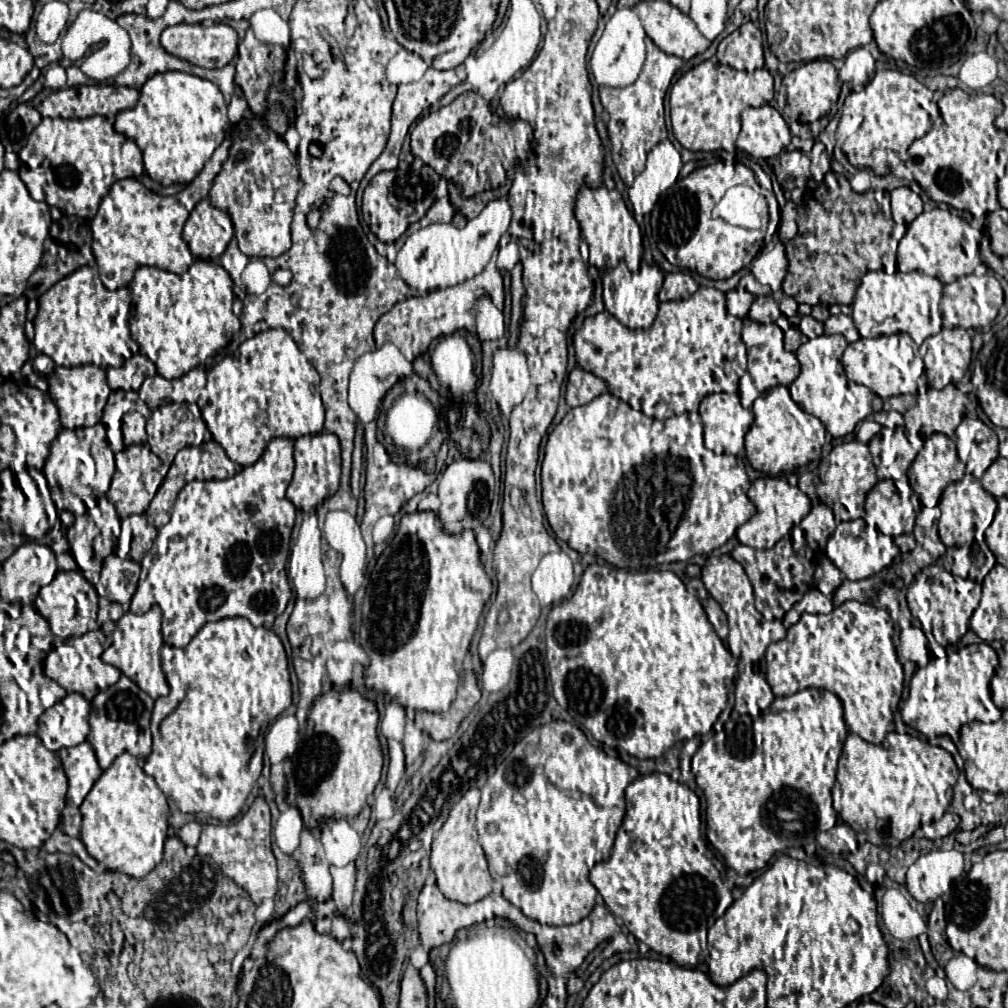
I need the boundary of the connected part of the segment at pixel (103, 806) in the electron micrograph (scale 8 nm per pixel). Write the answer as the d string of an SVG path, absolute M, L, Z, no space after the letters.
M124 752L102 772L84 802L80 804L80 840L88 854L108 870L118 870L134 878L144 878L160 860L168 830L168 802L154 778L144 774L138 758Z

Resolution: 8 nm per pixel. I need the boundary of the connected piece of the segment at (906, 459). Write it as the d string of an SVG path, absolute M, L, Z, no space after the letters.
M894 428L894 430L882 430L882 452L880 452L880 466L878 466L878 476L880 478L892 478L900 480L906 470L910 468L912 460L916 458L916 452L912 450L904 428Z

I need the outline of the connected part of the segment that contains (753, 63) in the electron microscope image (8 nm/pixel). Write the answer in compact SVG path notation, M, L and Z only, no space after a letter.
M752 22L740 26L718 44L716 58L736 70L752 72L762 68L762 32Z

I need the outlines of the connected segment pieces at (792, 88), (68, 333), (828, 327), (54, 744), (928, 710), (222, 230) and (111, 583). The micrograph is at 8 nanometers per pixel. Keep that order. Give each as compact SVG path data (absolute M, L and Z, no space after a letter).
M812 60L783 77L781 88L775 96L775 105L787 123L795 120L810 124L830 112L830 108L838 100L838 94L840 94L840 80L836 68L828 60Z
M82 266L38 298L38 314L34 318L36 336L32 342L36 350L50 356L56 366L96 364L104 370L110 366L118 368L124 360L138 352L138 344L132 340L128 330L128 316L129 289L106 290L100 282L98 270Z
M846 314L830 316L830 318L824 322L824 332L826 332L826 334L842 334L848 344L852 344L852 342L856 342L856 340L860 338L860 334L858 334L852 318L846 316Z
M68 694L64 700L45 710L39 719L44 725L38 728L37 735L52 752L80 744L90 732L90 711L91 703L80 694Z
M937 642L929 645L931 657L924 668L916 670L910 681L908 698L902 703L900 712L902 720L922 732L924 736L950 736L956 740L962 724L980 720L980 722L996 722L1002 712L994 706L990 696L990 678L994 676L999 658L994 649L981 642L972 648L945 651Z
M206 198L196 204L184 226L184 240L192 256L208 262L224 254L232 236L234 226L226 212L210 206Z
M111 554L104 560L102 567L100 580L95 585L98 595L120 604L130 602L130 598L136 592L140 564Z

